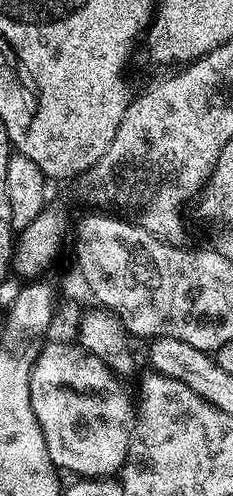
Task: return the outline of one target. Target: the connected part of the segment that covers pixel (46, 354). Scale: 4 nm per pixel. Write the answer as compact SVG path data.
M48 343L40 350L30 375L30 407L34 407L34 415L46 439L46 451L50 451L50 459L57 470L76 473L72 475L80 479L108 479L123 469L136 415L133 398L128 398L120 381L112 368L90 355L79 343Z

